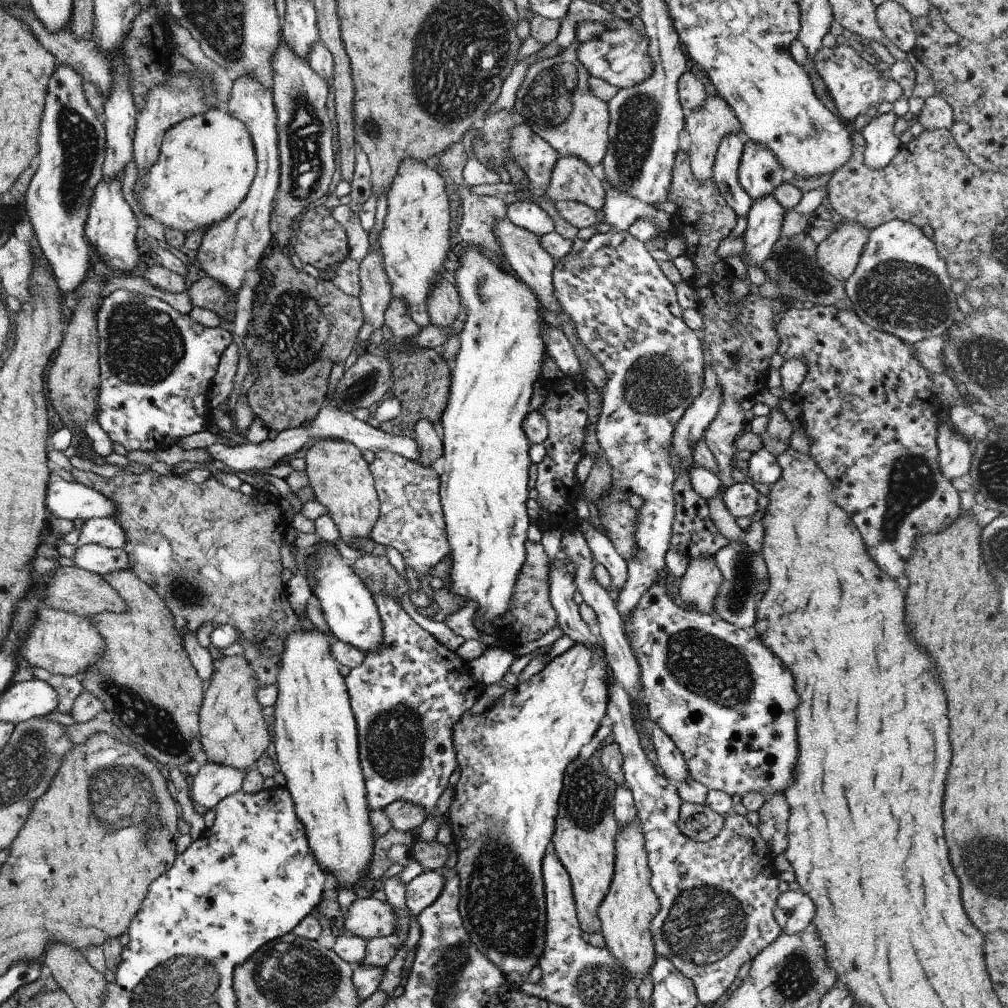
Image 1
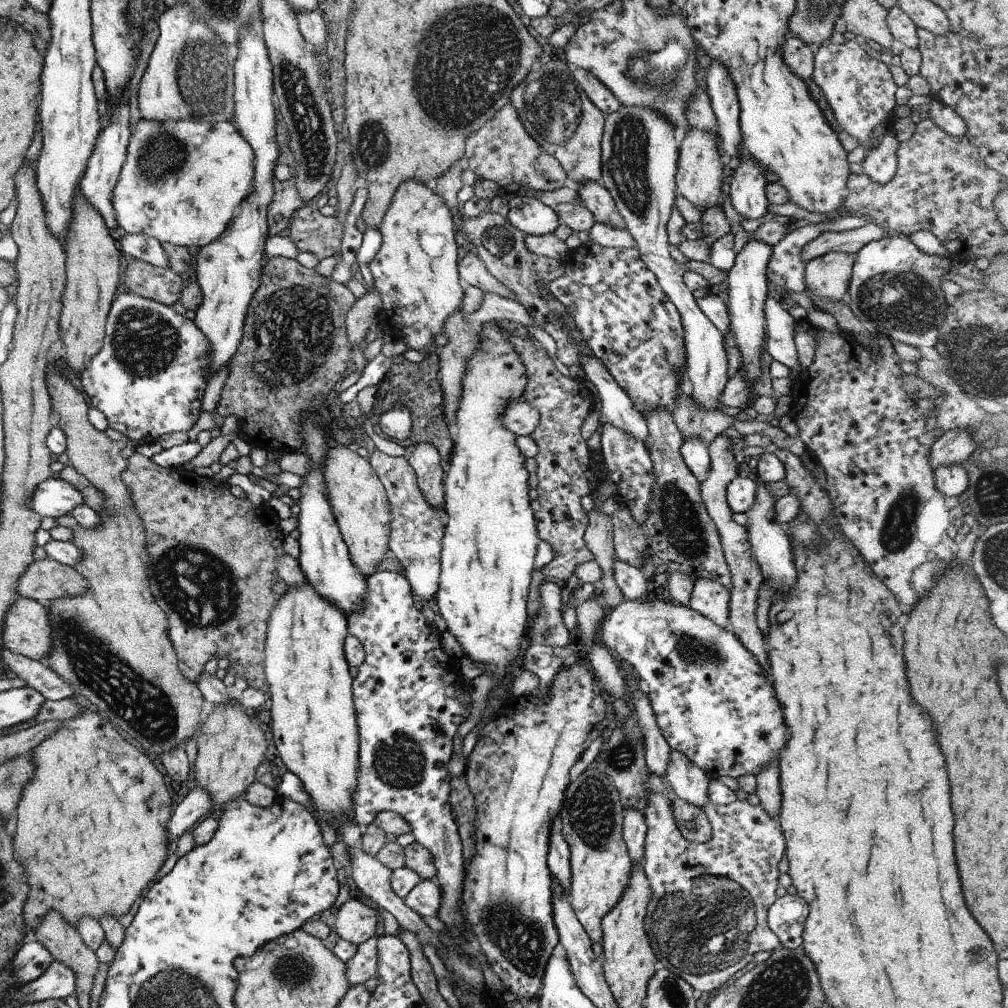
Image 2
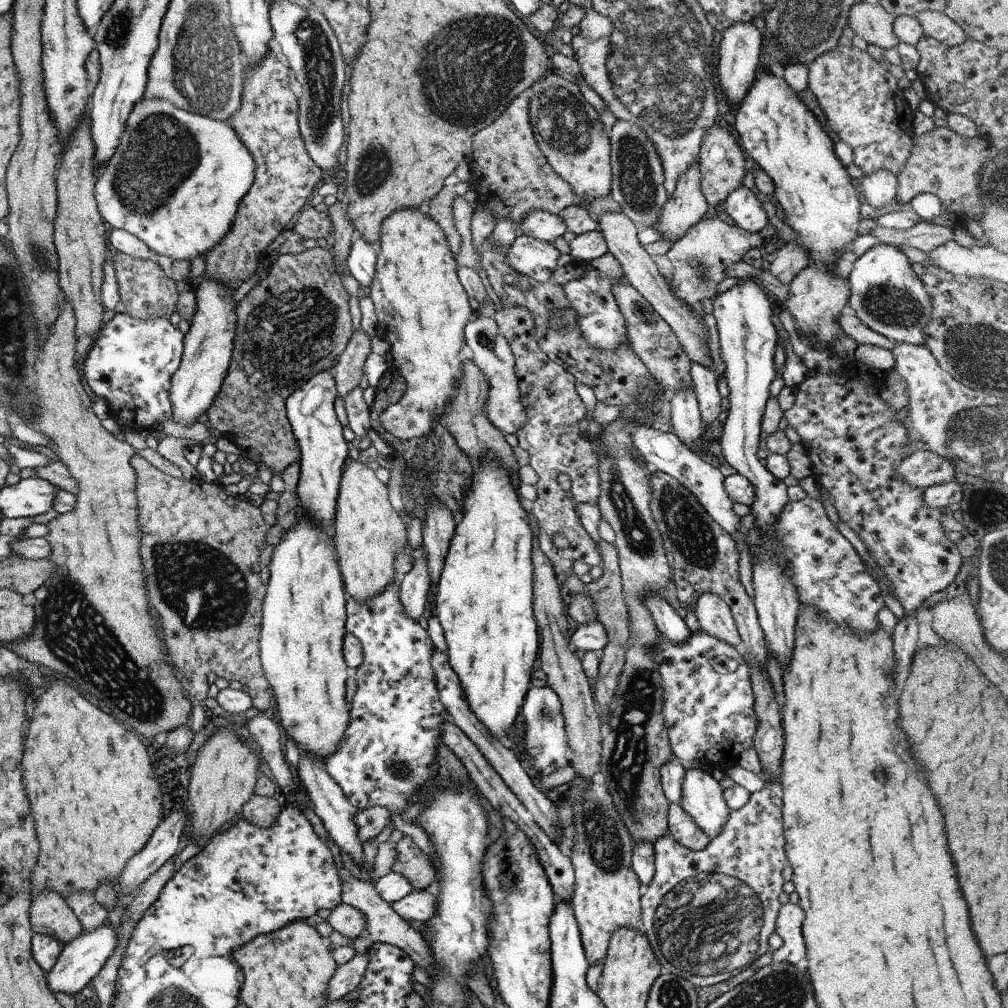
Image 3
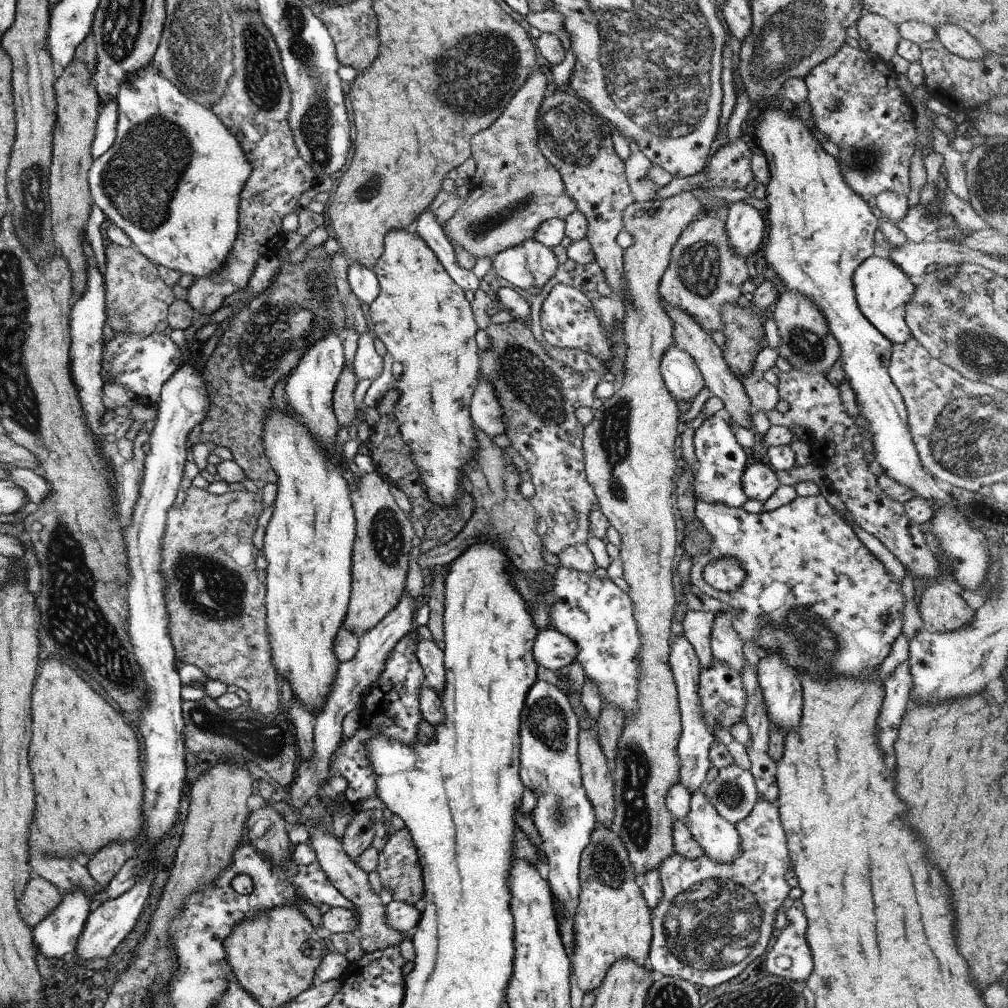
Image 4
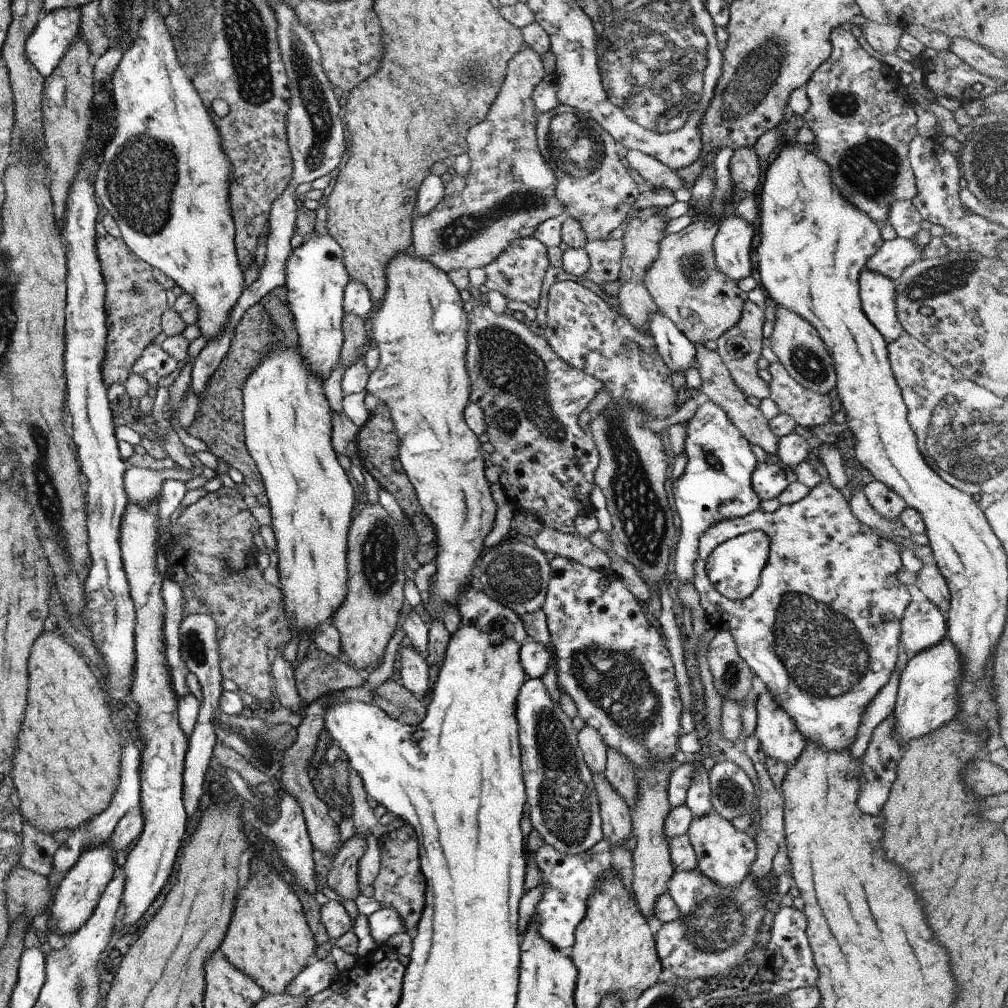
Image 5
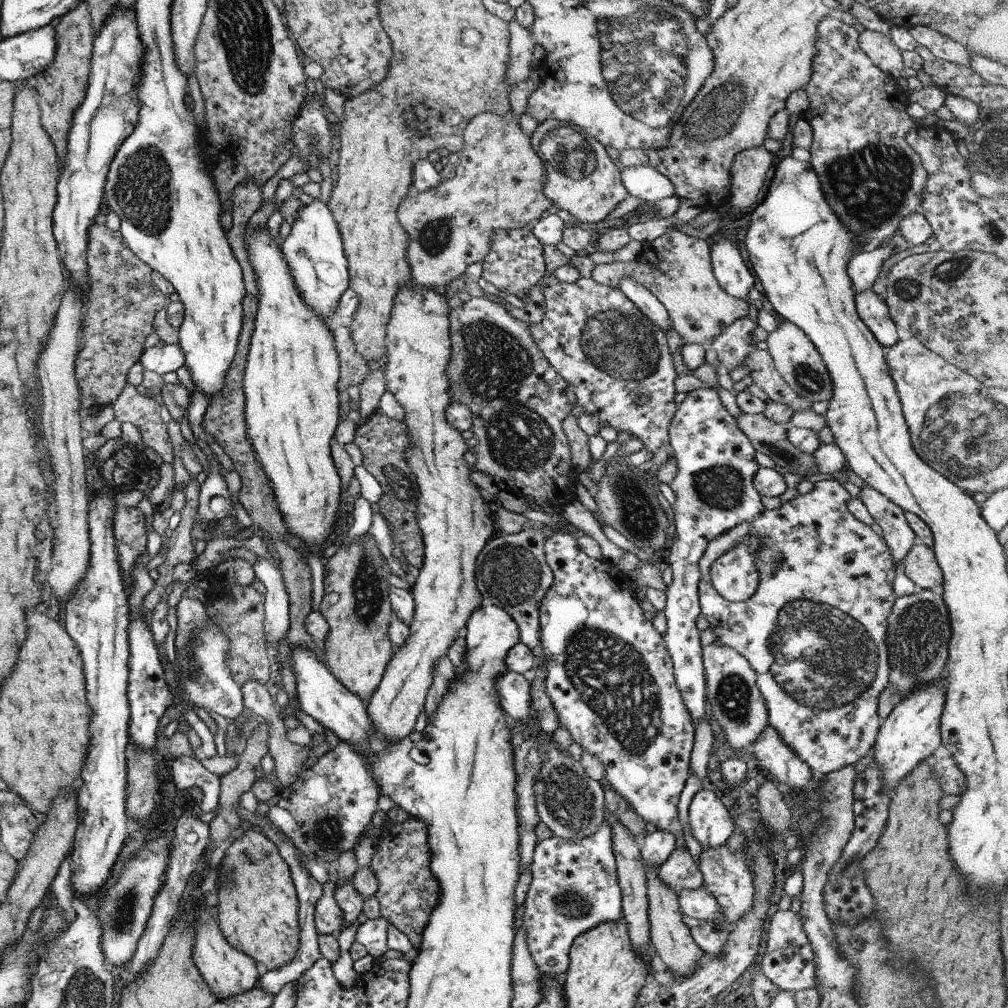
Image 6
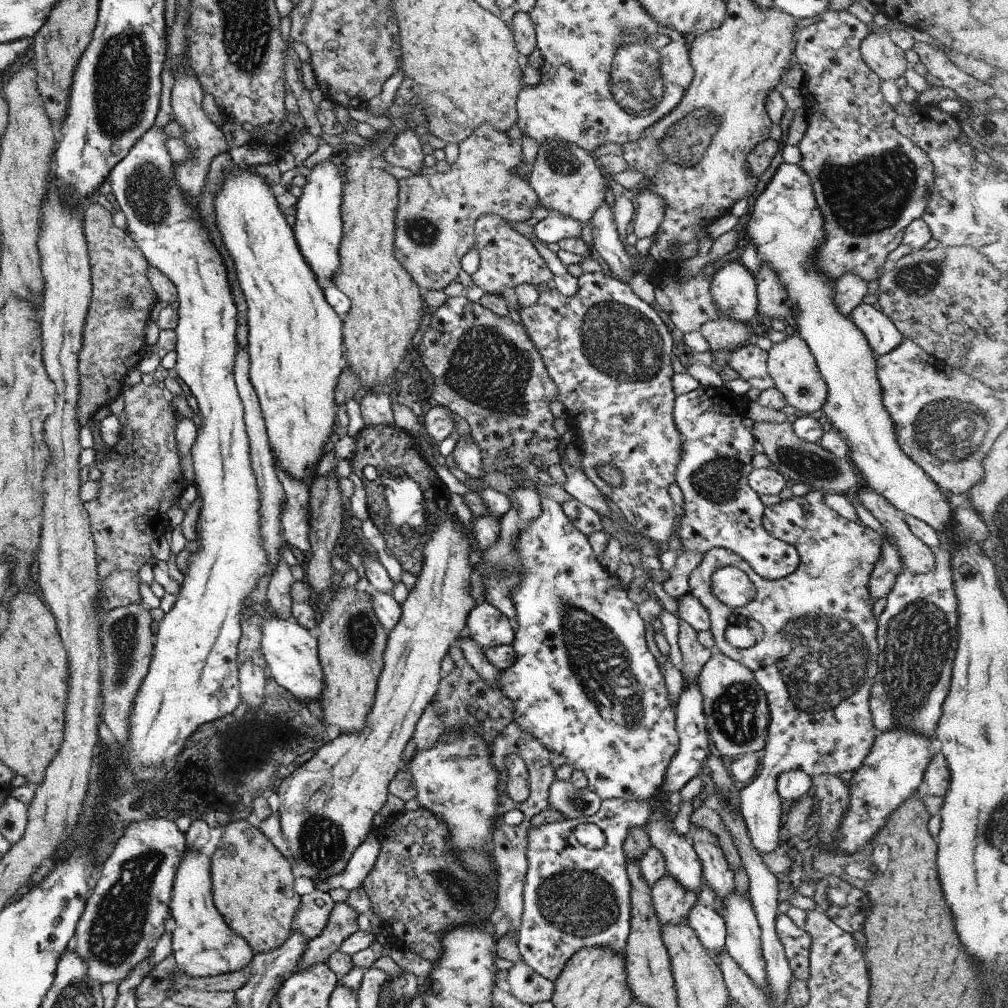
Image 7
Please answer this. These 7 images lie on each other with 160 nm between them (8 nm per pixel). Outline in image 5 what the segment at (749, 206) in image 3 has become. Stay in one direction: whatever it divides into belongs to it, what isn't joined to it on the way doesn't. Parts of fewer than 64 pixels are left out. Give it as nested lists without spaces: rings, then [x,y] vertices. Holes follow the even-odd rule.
[[[733,211],[717,227],[712,244],[716,267],[726,278],[737,282],[751,272],[751,240],[755,230]]]

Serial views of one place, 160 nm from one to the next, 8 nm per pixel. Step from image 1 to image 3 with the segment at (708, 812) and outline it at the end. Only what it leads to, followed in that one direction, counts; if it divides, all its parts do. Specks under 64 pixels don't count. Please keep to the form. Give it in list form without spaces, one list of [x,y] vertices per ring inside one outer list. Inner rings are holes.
[[[669,803],[666,814],[668,830],[675,842],[692,851],[705,848],[708,838],[678,804]]]

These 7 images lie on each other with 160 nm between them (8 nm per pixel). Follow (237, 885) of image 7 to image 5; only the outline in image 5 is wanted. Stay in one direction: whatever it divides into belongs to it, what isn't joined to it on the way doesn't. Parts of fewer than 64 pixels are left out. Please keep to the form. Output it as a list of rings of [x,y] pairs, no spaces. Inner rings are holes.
[[[249,850],[241,890],[233,902],[232,915],[218,946],[226,961],[252,978],[267,995],[281,995],[287,985],[314,960],[314,936],[304,917],[298,896],[290,886],[260,858],[260,852]]]

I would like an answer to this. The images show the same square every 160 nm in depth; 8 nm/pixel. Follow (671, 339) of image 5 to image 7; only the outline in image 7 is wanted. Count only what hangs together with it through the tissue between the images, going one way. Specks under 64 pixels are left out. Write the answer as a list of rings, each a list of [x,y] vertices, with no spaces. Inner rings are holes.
[[[606,200],[593,213],[589,222],[592,226],[592,247],[599,253],[609,272],[627,285],[634,272],[631,270],[630,256],[619,241],[613,211]]]

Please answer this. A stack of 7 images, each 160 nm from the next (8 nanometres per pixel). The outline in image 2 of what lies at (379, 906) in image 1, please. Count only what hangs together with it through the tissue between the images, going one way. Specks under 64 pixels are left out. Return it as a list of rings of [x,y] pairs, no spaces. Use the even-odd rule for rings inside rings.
[[[347,899],[337,907],[330,924],[335,927],[340,939],[358,945],[378,934],[378,917],[376,910],[366,905],[363,900]]]

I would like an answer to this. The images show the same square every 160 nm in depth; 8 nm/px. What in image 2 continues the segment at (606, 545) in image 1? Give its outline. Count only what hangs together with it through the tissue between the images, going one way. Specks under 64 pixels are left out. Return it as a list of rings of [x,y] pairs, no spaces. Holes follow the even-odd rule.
[[[615,558],[613,578],[615,578],[625,600],[647,601],[649,599],[649,592],[645,588],[648,577],[645,577],[643,571],[638,568],[629,566],[626,562]]]

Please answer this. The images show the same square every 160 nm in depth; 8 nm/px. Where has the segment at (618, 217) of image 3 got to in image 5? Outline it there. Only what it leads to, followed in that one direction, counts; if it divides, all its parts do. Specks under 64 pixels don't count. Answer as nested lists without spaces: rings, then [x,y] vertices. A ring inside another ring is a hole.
[[[699,343],[694,344],[694,349],[694,362],[696,363],[701,379],[701,386],[698,389],[701,397],[714,402],[719,408],[722,408],[727,418],[733,423],[733,426],[739,430],[748,443],[759,446],[759,448],[767,454],[775,455],[778,438],[769,428],[768,420],[763,417],[758,408],[747,403],[747,400],[745,400],[746,396],[734,383],[730,372],[727,370],[719,354],[717,354],[717,351],[715,349],[709,350]]]

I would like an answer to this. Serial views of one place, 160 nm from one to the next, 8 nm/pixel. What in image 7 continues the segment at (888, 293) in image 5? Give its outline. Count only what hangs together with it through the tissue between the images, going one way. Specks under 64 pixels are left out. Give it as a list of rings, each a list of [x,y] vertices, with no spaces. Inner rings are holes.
[[[859,303],[849,314],[853,324],[865,335],[870,349],[875,357],[881,356],[893,347],[896,347],[902,340],[902,334],[895,328],[895,325],[880,310],[875,310],[870,304]]]

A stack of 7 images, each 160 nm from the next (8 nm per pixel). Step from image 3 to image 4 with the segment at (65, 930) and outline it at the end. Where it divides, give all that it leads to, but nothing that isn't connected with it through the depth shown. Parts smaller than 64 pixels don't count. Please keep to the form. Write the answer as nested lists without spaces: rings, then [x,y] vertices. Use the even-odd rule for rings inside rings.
[[[38,877],[28,879],[17,908],[24,923],[32,929],[61,902],[62,895],[50,882]]]

